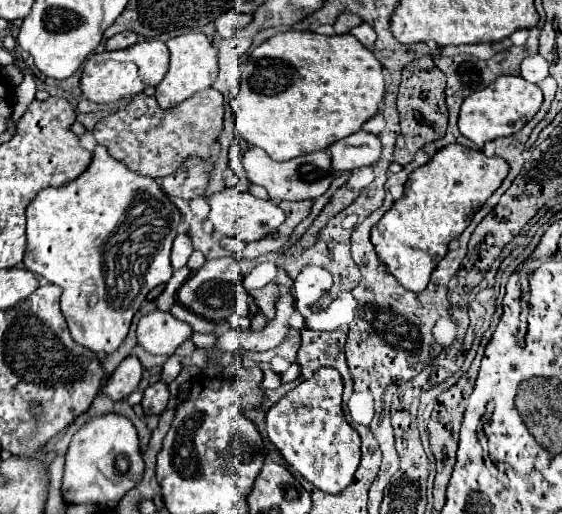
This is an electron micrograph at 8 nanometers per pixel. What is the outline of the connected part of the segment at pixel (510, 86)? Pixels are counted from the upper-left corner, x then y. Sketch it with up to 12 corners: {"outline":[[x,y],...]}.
{"outline":[[502,75],[464,99],[458,129],[484,147],[518,133],[544,95]]}

